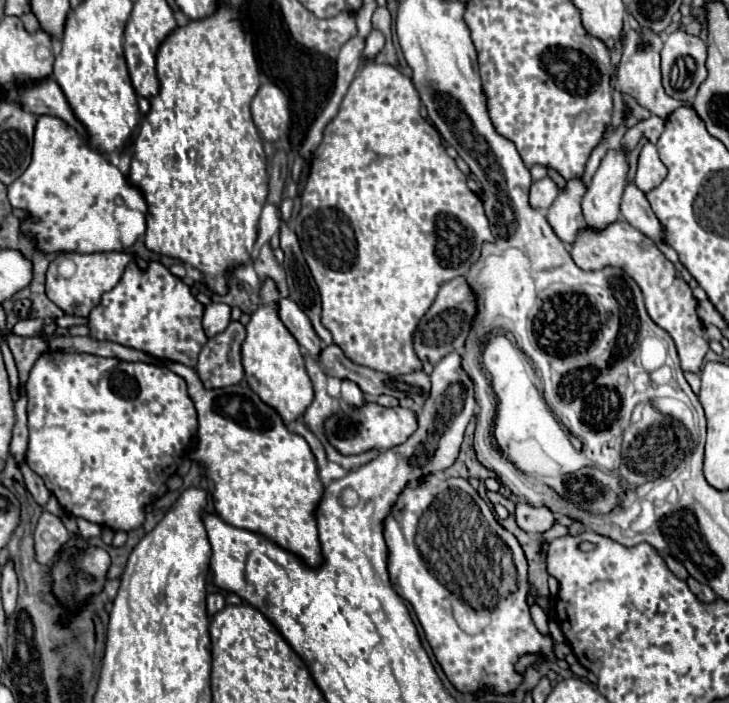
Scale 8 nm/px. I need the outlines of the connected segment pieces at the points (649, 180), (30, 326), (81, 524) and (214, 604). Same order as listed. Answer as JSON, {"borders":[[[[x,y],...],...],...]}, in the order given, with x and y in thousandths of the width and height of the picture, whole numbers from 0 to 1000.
{"borders":[[[[885,203],[882,212],[879,212],[879,220],[877,220],[877,238],[874,238],[871,263],[882,275],[890,275],[901,263],[907,263],[912,249],[915,249],[915,238],[907,232],[898,206],[896,203]]],[[[48,454],[48,457],[26,457],[26,459],[21,462],[18,471],[21,471],[23,477],[32,477],[32,479],[45,479],[45,477],[53,474],[56,462],[59,462],[59,454]]],[[[106,738],[107,754],[117,767],[125,767],[125,764],[139,764],[139,750],[133,744],[125,744],[119,738]]],[[[289,844],[289,846],[284,846],[284,875],[287,875],[287,881],[289,881],[295,872],[300,872],[306,863],[309,863],[309,849],[306,849],[306,844]]]]}

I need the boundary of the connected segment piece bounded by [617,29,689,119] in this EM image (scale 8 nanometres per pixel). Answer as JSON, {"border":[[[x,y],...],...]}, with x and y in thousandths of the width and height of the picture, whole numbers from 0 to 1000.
{"border":[[[882,41],[882,47],[860,44],[857,58],[855,58],[855,81],[849,90],[846,115],[849,115],[852,129],[868,138],[882,155],[893,158],[896,164],[907,169],[915,169],[931,149],[945,149],[945,147],[934,147],[912,132],[907,121],[907,78],[904,78],[907,67],[909,67],[909,55],[890,41]]]}

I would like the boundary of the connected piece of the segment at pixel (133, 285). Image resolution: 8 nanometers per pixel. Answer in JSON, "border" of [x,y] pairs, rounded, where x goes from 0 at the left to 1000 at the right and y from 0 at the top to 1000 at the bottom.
{"border":[[[180,371],[160,408],[147,414],[136,434],[122,445],[119,465],[122,479],[130,485],[155,485],[204,502],[215,511],[267,522],[270,508],[284,488],[284,477],[276,462],[278,445],[281,434],[276,434],[262,411],[224,374],[204,371],[202,383],[191,383],[191,377]]]}

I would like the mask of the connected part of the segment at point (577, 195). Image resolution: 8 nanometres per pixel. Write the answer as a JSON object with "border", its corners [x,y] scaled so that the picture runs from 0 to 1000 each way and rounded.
{"border":[[[797,252],[781,255],[778,263],[767,272],[761,289],[750,300],[750,314],[775,349],[786,349],[791,329],[800,323],[797,286],[802,280],[805,263]]]}

